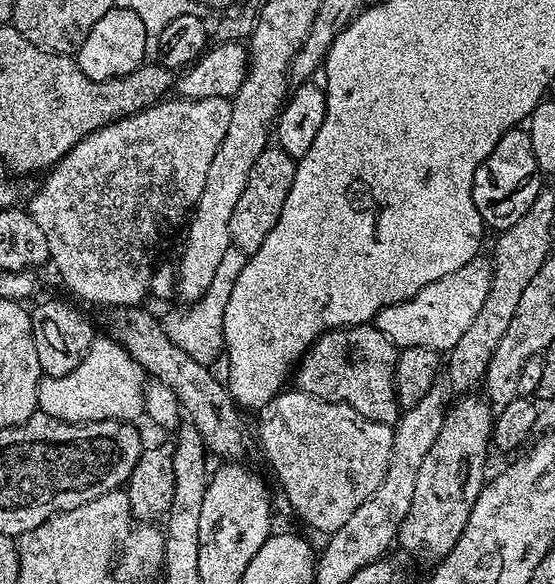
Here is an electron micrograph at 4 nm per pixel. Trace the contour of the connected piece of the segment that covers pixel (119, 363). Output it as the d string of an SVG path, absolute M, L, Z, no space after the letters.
M95 338L90 352L68 377L38 380L37 410L66 423L99 423L105 419L134 421L143 414L144 372L113 338Z

